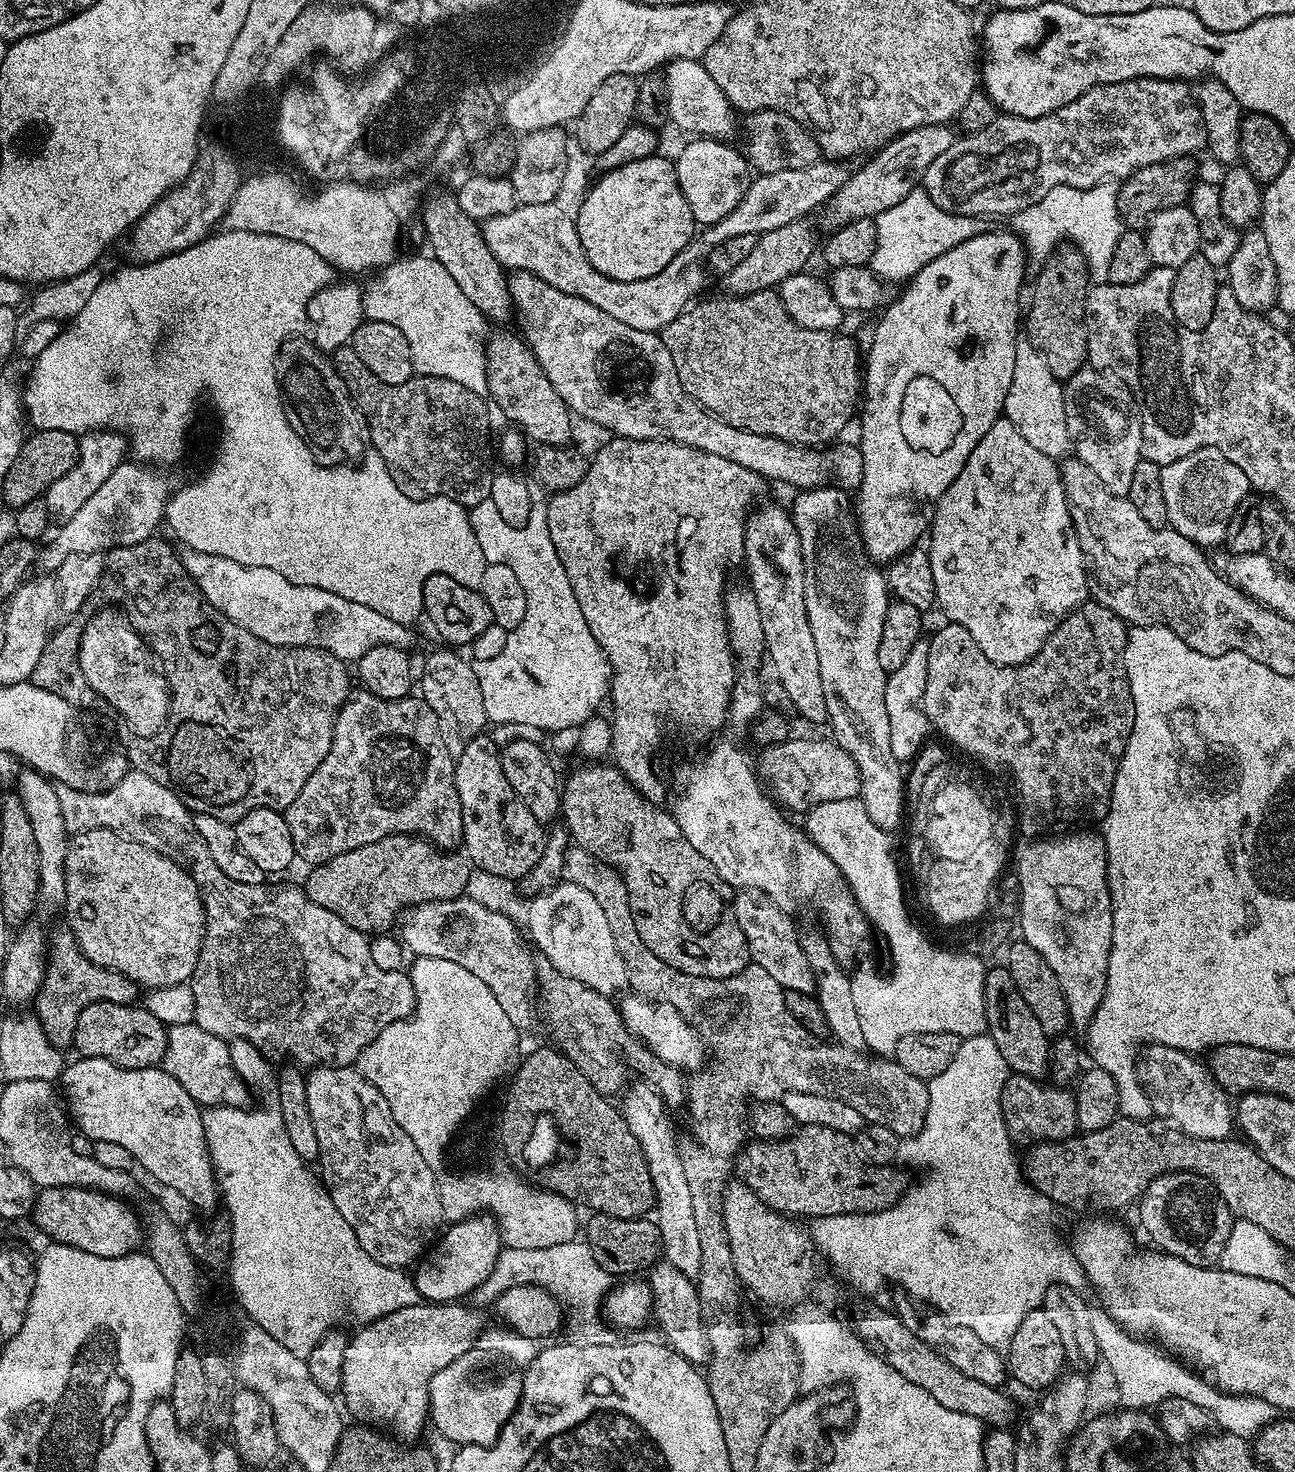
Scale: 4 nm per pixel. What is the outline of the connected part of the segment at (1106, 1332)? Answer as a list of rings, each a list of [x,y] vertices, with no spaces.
[[[1093,1307],[1091,1321],[1101,1361],[1111,1368],[1115,1375],[1120,1393],[1119,1405],[1123,1409],[1148,1410],[1168,1397],[1185,1398],[1197,1406],[1202,1406],[1210,1413],[1221,1431],[1247,1440],[1253,1439],[1261,1429],[1277,1419],[1278,1410],[1271,1407],[1264,1399],[1253,1396],[1234,1396],[1228,1392],[1221,1392],[1203,1376],[1193,1372],[1186,1364],[1161,1347],[1154,1345],[1151,1341],[1138,1339],[1125,1331],[1120,1324],[1110,1318],[1106,1308]]]

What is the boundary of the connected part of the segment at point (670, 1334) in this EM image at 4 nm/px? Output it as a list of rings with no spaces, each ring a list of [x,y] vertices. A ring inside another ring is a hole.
[[[657,1262],[647,1273],[646,1282],[652,1291],[654,1324],[656,1320],[661,1334],[665,1336],[661,1337],[668,1347],[682,1354],[682,1358],[686,1358],[692,1364],[707,1365],[712,1358],[712,1351],[706,1338],[706,1330],[702,1326],[702,1306],[698,1302],[693,1277],[682,1274],[682,1270],[674,1270],[674,1266],[670,1266],[667,1262]]]

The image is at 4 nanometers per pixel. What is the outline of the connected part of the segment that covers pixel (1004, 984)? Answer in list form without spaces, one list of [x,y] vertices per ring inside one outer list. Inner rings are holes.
[[[1007,966],[989,967],[984,974],[984,1019],[987,1035],[994,1038],[1002,1058],[1015,1075],[1044,1080],[1048,1073],[1050,1038],[1043,1032],[1041,1023],[1034,1016],[1018,992],[1018,984],[1011,977]]]

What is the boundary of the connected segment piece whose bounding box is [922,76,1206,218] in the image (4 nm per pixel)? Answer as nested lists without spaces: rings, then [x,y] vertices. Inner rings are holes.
[[[1139,76],[1126,82],[1094,86],[1086,90],[1086,94],[1074,98],[1074,102],[1038,118],[997,115],[986,130],[961,135],[950,150],[938,154],[924,172],[922,188],[934,203],[947,212],[977,218],[1011,218],[1046,198],[1052,188],[1093,188],[1107,180],[1123,182],[1142,166],[1154,166],[1154,162],[1166,162],[1179,156],[1192,156],[1205,144],[1204,118],[1193,89],[1182,80]]]

